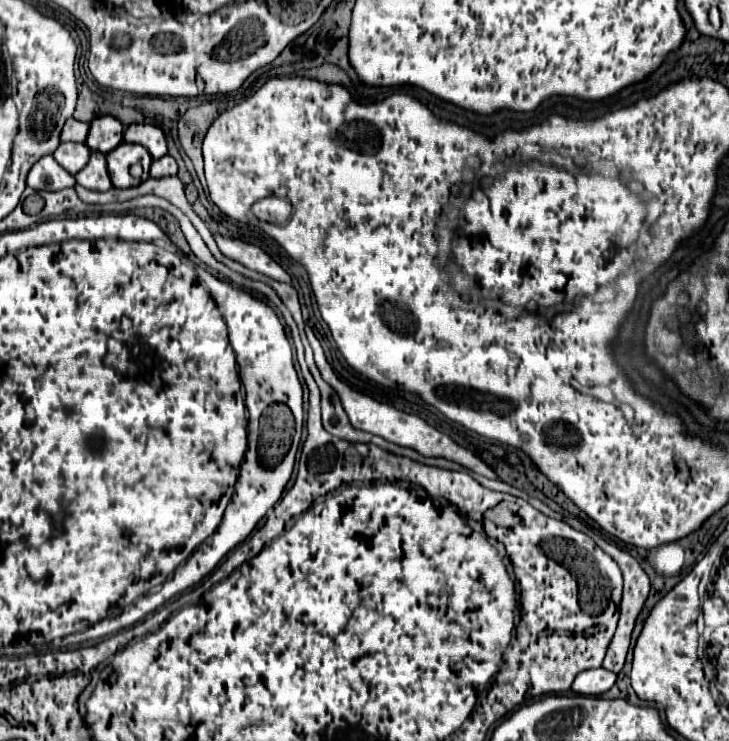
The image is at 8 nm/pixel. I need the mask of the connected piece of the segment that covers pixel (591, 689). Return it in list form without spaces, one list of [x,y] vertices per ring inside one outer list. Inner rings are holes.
[[[594,668],[594,670],[584,670],[578,674],[578,678],[572,684],[572,690],[582,696],[600,696],[606,690],[610,690],[616,682],[616,674],[608,672],[604,668]]]

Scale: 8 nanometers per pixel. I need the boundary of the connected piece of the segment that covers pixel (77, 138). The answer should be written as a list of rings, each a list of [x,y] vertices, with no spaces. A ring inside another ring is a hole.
[[[68,118],[62,128],[62,142],[86,142],[88,136],[88,124],[80,122],[76,118]]]

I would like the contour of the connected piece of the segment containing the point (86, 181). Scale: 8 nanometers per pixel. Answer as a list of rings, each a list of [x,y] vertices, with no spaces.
[[[92,152],[90,162],[74,178],[80,186],[90,188],[90,190],[104,192],[104,190],[112,188],[112,182],[110,182],[108,170],[106,170],[106,156],[100,152]]]

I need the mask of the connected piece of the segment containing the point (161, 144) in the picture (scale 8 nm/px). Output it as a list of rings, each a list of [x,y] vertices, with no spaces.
[[[130,124],[128,130],[124,132],[124,142],[144,146],[154,160],[162,158],[168,152],[164,132],[152,124]]]

